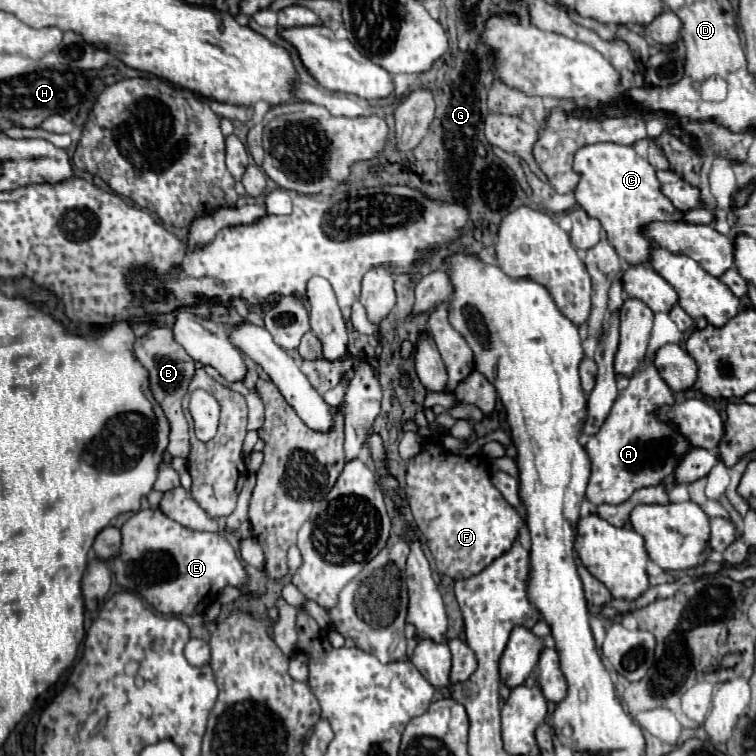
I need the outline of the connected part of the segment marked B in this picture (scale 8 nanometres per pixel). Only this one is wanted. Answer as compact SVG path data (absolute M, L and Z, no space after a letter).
M154 328L148 330L144 336L136 338L134 342L134 356L136 360L148 370L148 388L150 394L154 396L154 400L160 404L160 408L164 410L168 422L170 422L170 442L168 448L162 454L162 462L158 466L158 478L154 482L154 490L172 490L172 486L180 486L180 476L172 470L172 460L182 456L186 458L190 454L190 442L188 442L188 422L182 414L182 398L188 392L188 384L194 376L196 370L196 362L186 354L186 350L174 342L172 338L172 330L170 328Z

